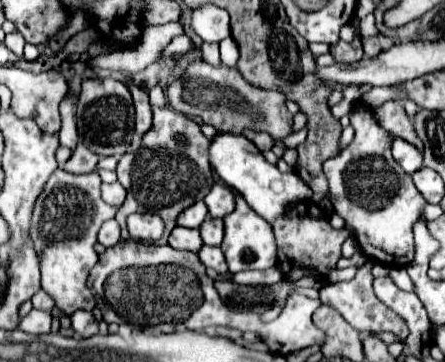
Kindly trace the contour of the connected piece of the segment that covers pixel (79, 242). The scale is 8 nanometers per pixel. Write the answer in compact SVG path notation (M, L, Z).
M57 168L39 194L31 214L31 238L39 256L41 288L55 298L55 306L71 316L75 310L93 310L95 298L87 288L87 278L97 262L93 250L97 232L105 220L111 220L117 212L115 206L101 198L101 178L91 174L69 174Z

